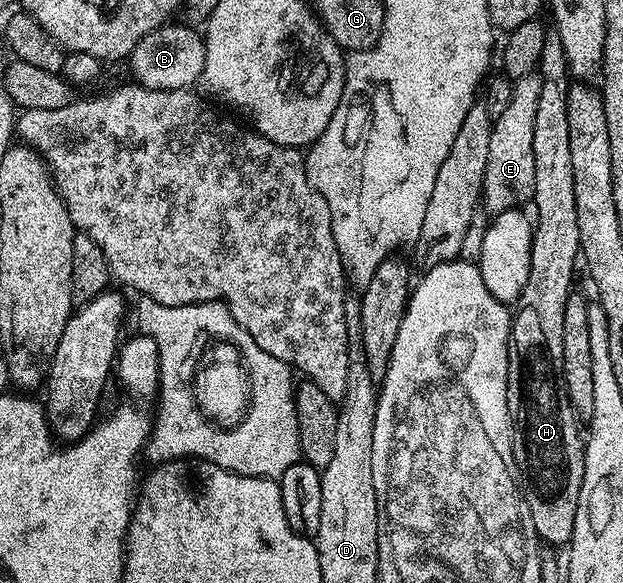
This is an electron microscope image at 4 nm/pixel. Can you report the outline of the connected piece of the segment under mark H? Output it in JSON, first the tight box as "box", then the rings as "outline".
{"box":[507,30,585,546],"outline":[[[555,30],[545,35],[537,73],[541,84],[532,139],[535,190],[531,201],[537,218],[531,242],[530,274],[511,316],[507,406],[513,423],[513,462],[531,510],[531,522],[535,522],[538,537],[546,545],[565,546],[573,539],[575,530],[579,486],[583,486],[585,473],[585,441],[563,382],[563,310],[571,295],[573,263],[578,263],[581,243],[579,218],[575,218],[567,119],[571,73],[562,40]]]}

